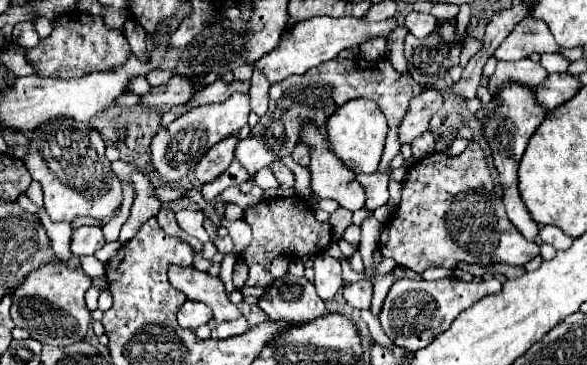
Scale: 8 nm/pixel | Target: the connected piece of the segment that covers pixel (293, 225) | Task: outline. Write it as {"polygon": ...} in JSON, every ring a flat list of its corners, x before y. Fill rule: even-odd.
{"polygon":[[302,197,264,199,254,207,246,207,244,219,252,227,252,235,254,235,250,247,242,255,242,259,250,267,246,285,252,285,252,287,268,287,272,283,272,275,268,269,270,269,270,261,276,255,288,255,288,257,316,255,324,251,332,241,330,223,320,223]]}

